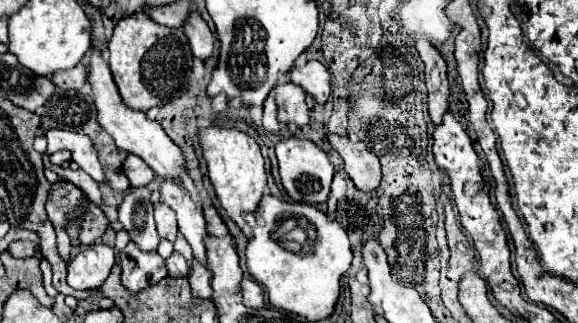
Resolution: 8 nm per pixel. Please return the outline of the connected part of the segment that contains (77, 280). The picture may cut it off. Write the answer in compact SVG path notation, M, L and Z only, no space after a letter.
M93 243L67 263L67 283L73 289L97 289L107 279L113 263L113 247L105 243Z

